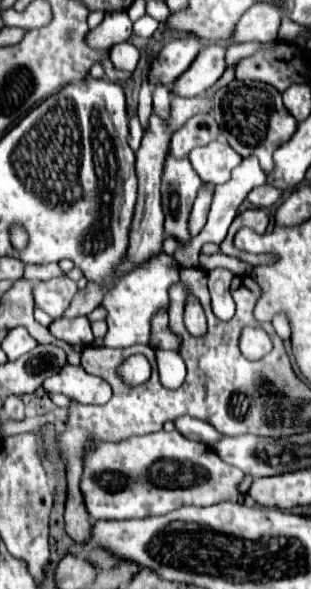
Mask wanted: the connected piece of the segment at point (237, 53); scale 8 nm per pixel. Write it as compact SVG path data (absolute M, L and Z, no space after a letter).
M252 42L252 44L228 46L228 48L226 48L226 68L230 68L230 66L234 66L238 60L254 54L254 52L260 50L262 46L272 46L272 44L274 44L274 42L268 42L268 44L256 44L256 42Z

